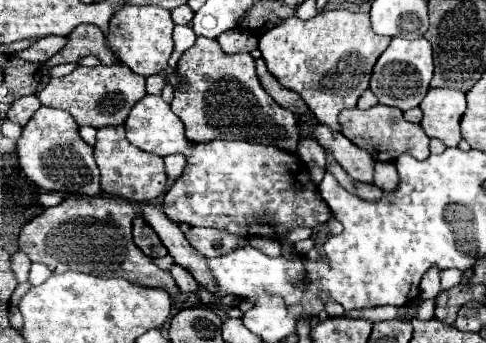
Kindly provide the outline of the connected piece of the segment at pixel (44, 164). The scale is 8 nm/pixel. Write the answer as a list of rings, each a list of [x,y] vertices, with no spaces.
[[[40,106],[18,140],[18,160],[26,176],[48,192],[66,192],[80,196],[100,194],[100,170],[94,162],[92,148],[78,136],[78,124],[66,110]]]

